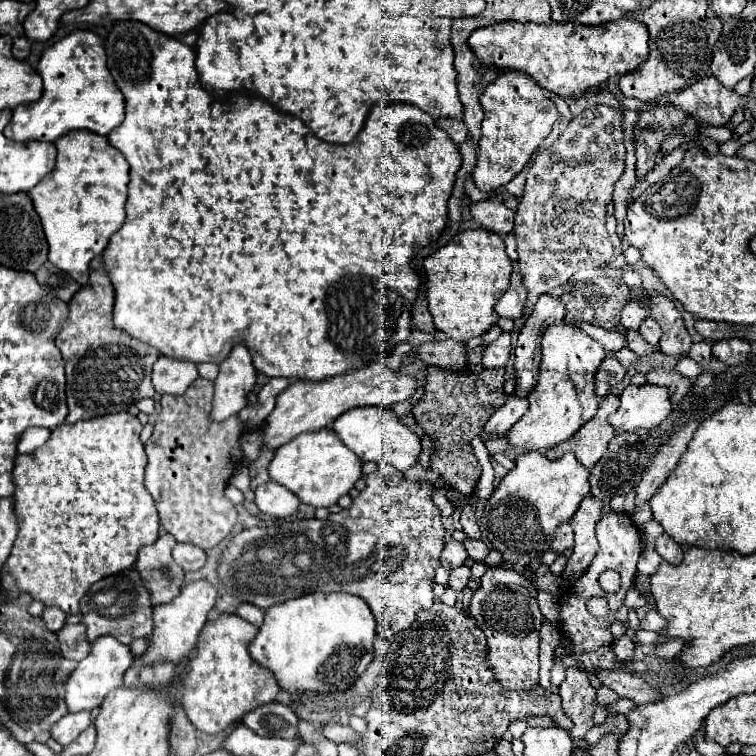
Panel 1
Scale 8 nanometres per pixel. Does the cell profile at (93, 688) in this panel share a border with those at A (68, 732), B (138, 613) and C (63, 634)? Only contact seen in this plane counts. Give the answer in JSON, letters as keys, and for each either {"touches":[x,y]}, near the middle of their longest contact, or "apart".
{"A":{"touches":[79,710]},"B":{"touches":[112,636]},"C":{"touches":[88,652]}}

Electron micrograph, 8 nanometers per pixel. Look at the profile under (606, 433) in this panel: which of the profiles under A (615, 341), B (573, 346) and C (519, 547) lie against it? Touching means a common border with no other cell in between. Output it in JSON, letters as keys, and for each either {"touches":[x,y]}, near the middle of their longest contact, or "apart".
{"A":"apart","B":{"touches":[577,430]},"C":{"touches":[562,455]}}

